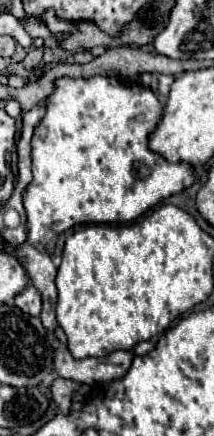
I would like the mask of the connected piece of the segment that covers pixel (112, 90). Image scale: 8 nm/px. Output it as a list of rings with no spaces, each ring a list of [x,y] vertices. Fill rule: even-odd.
[[[63,76],[63,78],[57,78],[53,82],[53,92],[43,100],[43,106],[45,106],[45,116],[41,118],[41,122],[37,124],[37,130],[33,134],[33,140],[31,140],[31,160],[33,160],[33,180],[27,184],[27,188],[23,190],[23,206],[25,206],[25,212],[27,212],[27,240],[39,250],[39,252],[45,252],[45,254],[53,254],[55,250],[55,242],[57,242],[57,236],[77,224],[87,224],[87,222],[93,222],[93,224],[113,224],[113,222],[131,222],[139,216],[143,216],[149,208],[157,206],[163,198],[169,198],[181,190],[185,190],[187,186],[193,184],[193,168],[189,164],[173,164],[173,162],[167,162],[165,158],[161,158],[159,154],[153,154],[149,148],[147,148],[147,134],[151,134],[157,126],[157,122],[161,120],[161,114],[163,114],[163,106],[157,98],[157,94],[137,82],[123,82],[121,78],[113,78],[113,76],[91,76],[91,78],[69,78],[69,76]]]

